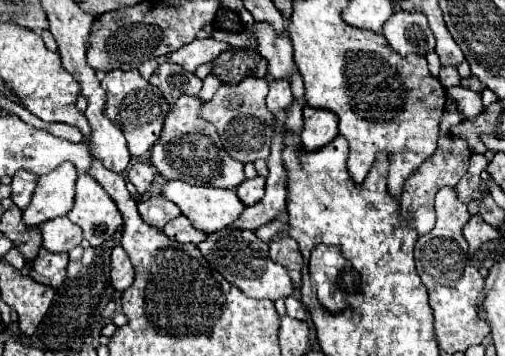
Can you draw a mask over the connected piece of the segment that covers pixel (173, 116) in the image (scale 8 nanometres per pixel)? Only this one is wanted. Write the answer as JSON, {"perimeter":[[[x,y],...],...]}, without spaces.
{"perimeter":[[[180,96],[180,100],[176,100],[164,120],[160,140],[152,146],[150,160],[166,180],[178,178],[196,186],[216,186],[234,190],[240,182],[244,182],[244,164],[232,160],[232,156],[224,152],[216,128],[212,128],[208,120],[200,120],[202,106],[204,102],[196,96]]]}

